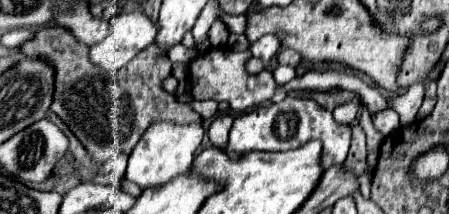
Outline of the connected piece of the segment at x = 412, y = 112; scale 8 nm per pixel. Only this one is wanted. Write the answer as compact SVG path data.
M420 80L416 84L408 86L408 90L404 94L390 98L394 110L400 116L400 126L408 126L408 124L416 122L416 114L424 100L424 92L426 92L426 84L424 84L424 80Z

